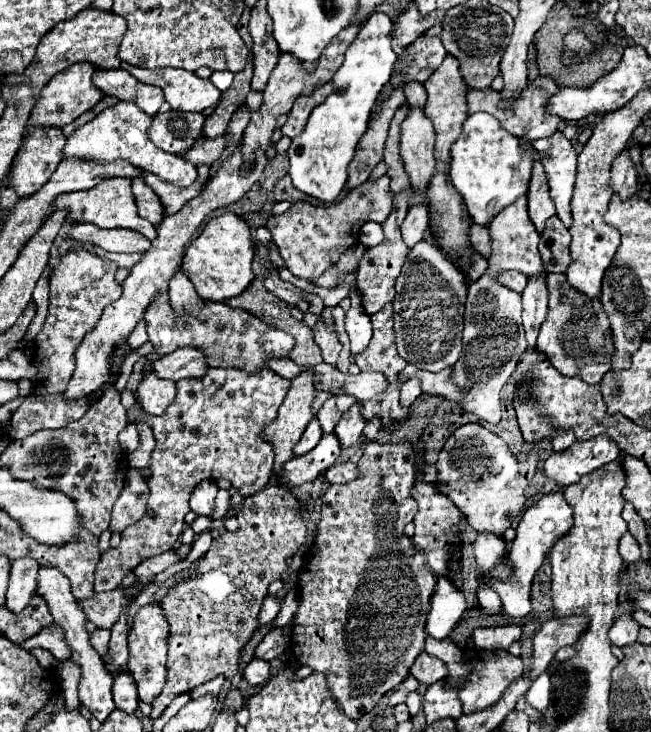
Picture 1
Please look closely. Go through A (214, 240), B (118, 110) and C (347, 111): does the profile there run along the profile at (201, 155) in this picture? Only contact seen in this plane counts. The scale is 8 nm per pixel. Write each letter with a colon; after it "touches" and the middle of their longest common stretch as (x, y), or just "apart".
A: apart
B: touches (189, 161)
C: apart

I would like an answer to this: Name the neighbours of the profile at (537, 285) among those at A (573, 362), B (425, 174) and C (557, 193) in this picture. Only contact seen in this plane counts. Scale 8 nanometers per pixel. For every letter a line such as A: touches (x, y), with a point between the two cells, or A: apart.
A: touches (547, 309)
B: apart
C: apart

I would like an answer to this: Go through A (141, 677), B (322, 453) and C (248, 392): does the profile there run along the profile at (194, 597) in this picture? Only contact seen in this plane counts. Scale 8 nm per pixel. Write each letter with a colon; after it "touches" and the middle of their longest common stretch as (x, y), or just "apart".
A: touches (167, 651)
B: touches (281, 484)
C: touches (259, 489)

